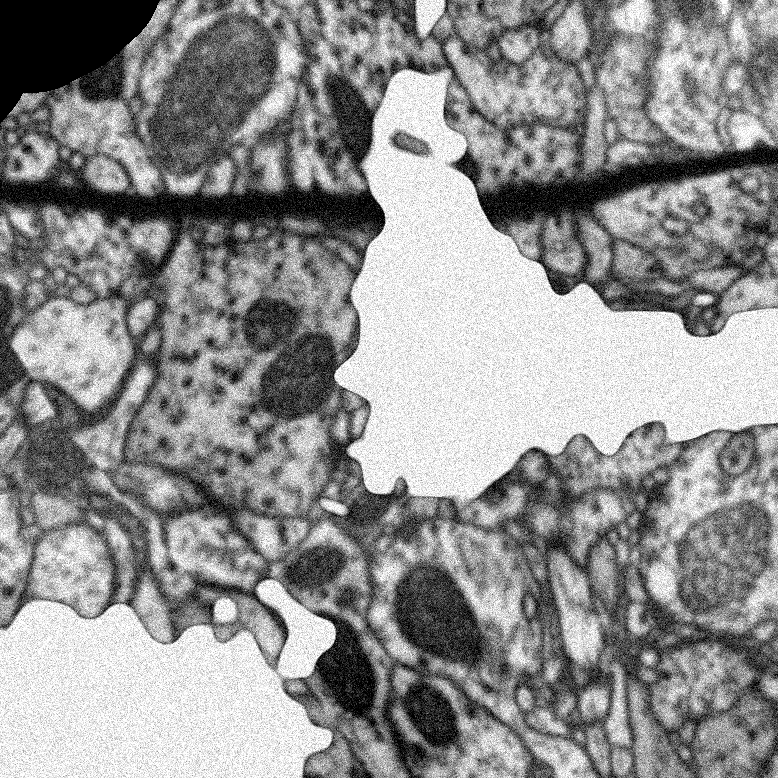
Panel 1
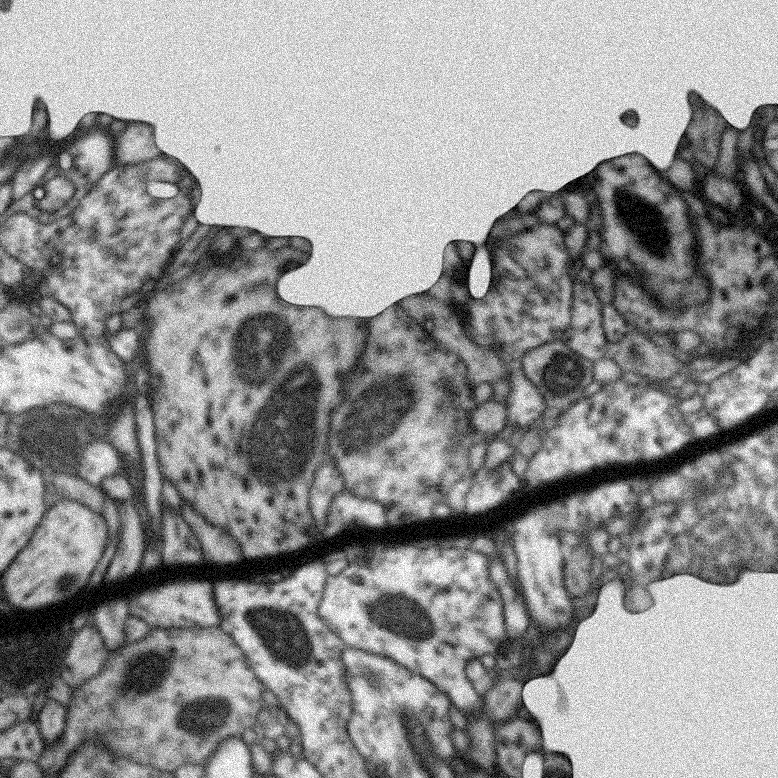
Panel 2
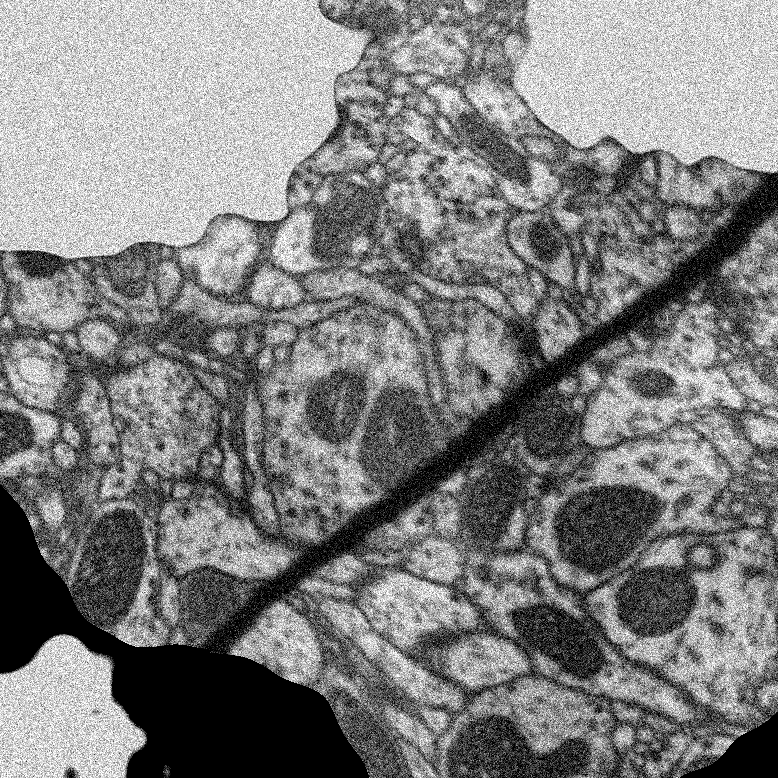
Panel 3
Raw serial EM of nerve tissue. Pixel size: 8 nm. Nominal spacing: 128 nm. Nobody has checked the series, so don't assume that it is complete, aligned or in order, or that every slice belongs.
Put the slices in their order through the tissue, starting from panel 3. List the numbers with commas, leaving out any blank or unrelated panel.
3, 1, 2

